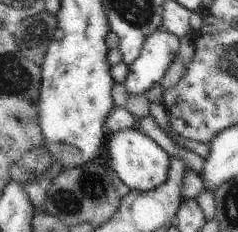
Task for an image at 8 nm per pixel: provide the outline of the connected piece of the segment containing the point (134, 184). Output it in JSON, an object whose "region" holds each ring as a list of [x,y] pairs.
{"region":[[[138,127],[124,129],[109,135],[106,139],[104,157],[131,190],[146,192],[165,183],[170,168],[170,156],[151,137]]]}

